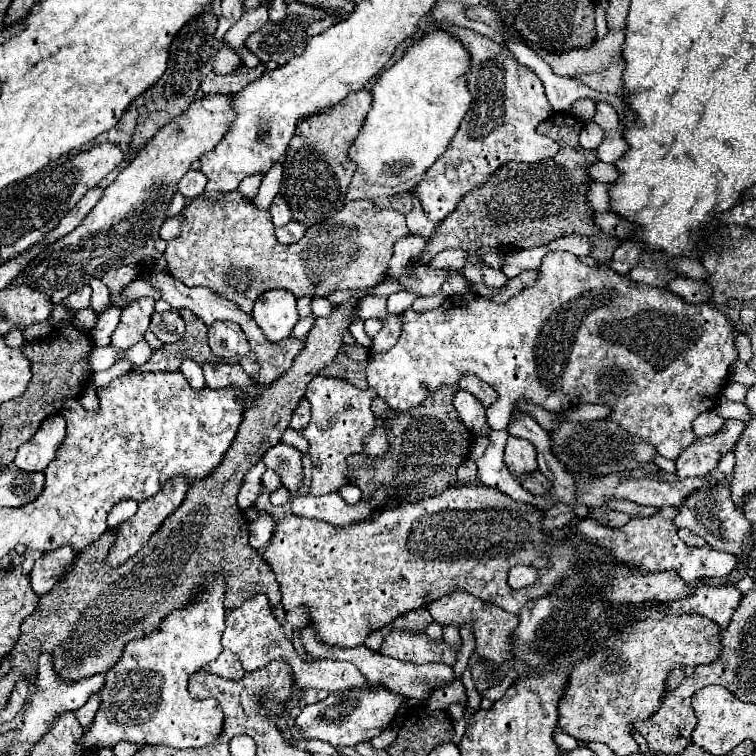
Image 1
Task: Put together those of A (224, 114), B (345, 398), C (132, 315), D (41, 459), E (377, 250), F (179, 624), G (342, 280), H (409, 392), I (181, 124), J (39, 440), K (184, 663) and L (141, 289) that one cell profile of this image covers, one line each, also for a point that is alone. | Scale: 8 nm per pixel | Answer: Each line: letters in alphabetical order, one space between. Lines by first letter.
A I
B
C
D J
E G
F K
H
L

